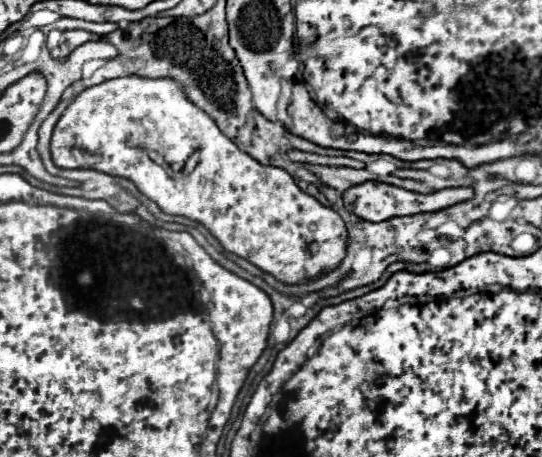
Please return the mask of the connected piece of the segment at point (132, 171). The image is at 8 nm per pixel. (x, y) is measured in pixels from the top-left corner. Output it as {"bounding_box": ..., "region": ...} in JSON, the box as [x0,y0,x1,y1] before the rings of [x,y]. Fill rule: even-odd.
{"bounding_box":[51,76,347,284],"region":[[[125,76],[83,90],[65,108],[53,130],[51,156],[59,168],[93,169],[131,180],[139,192],[153,200],[163,212],[203,224],[227,252],[247,258],[281,282],[297,284],[315,278],[335,268],[345,258],[347,228],[341,216],[305,194],[283,168],[263,166],[241,152],[203,110],[187,100],[181,84],[171,78],[151,80]],[[193,156],[195,162],[191,166],[189,160]],[[311,242],[319,242],[319,252],[315,256],[309,252]]]}

